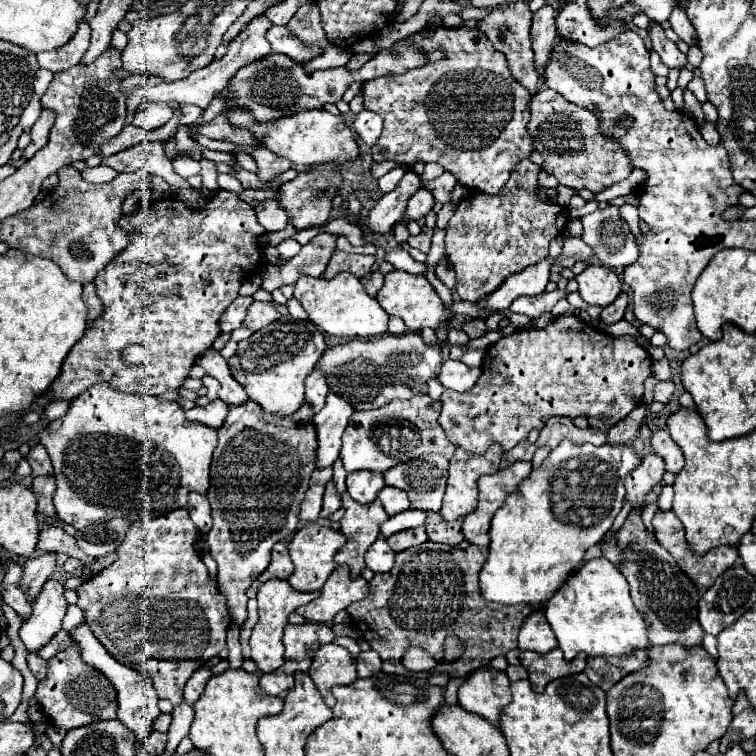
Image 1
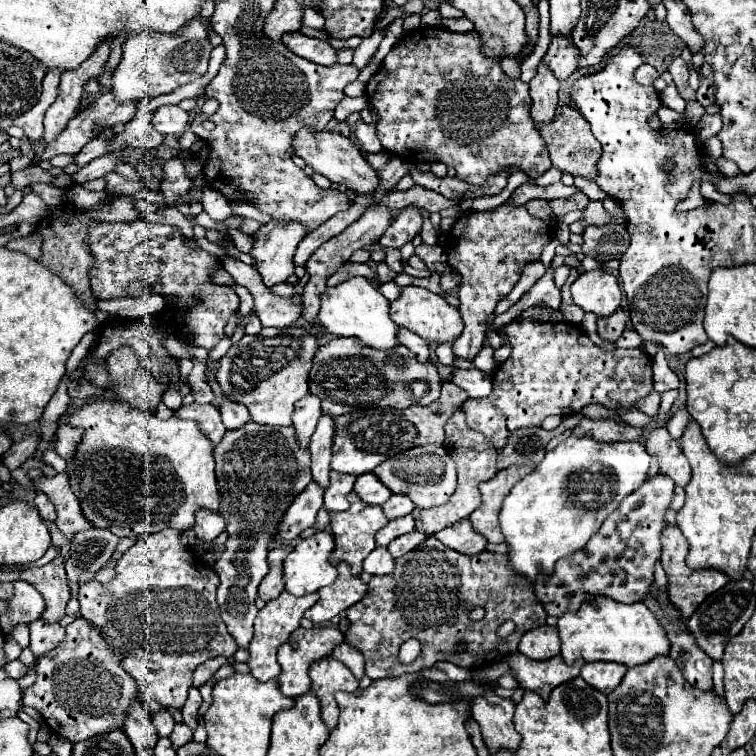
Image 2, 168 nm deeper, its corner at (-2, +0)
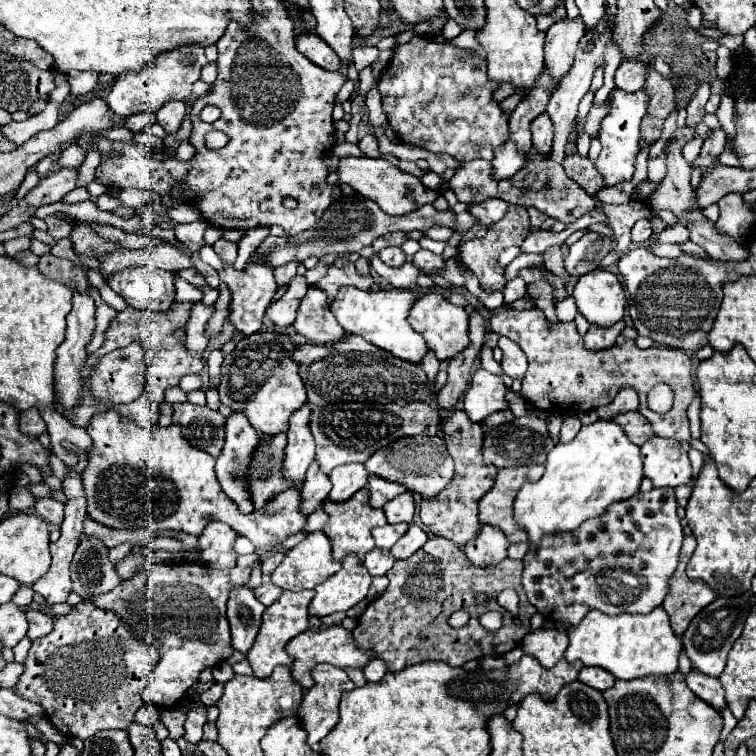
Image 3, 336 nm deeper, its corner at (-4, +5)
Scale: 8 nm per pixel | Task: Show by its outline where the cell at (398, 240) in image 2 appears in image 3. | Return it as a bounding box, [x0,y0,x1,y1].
[372,231,408,251]

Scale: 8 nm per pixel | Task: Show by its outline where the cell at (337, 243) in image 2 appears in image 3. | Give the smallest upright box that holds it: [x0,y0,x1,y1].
[294,285,346,345]

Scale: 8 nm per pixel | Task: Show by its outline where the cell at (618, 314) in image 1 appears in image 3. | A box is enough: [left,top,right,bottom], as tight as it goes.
[584,321,626,349]

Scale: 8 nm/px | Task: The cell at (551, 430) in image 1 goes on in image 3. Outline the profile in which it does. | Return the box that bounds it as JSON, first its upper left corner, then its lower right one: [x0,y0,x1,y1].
[612,411,654,445]

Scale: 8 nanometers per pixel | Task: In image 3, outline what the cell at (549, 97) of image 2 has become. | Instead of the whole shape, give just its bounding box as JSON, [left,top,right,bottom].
[530,113,554,155]

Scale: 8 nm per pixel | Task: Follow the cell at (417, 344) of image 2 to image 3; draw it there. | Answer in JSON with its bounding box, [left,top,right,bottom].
[422,349,440,379]

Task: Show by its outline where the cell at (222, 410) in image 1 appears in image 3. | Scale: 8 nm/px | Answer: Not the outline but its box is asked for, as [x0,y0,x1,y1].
[172,403,226,457]

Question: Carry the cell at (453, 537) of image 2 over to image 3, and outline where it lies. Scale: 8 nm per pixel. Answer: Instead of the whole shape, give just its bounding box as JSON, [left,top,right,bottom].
[464,525,510,567]

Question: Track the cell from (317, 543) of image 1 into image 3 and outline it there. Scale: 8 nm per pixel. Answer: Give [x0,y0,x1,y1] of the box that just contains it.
[272,531,340,591]

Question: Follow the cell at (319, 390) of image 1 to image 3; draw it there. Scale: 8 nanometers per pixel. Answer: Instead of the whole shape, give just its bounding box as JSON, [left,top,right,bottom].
[282,403,314,487]

